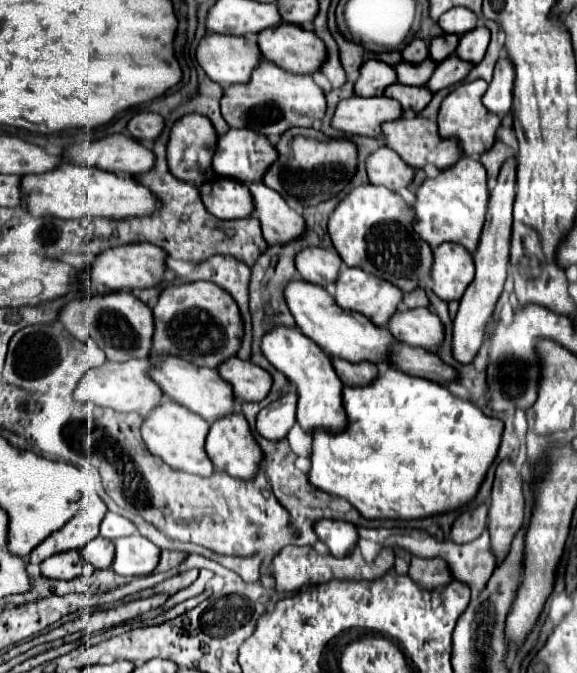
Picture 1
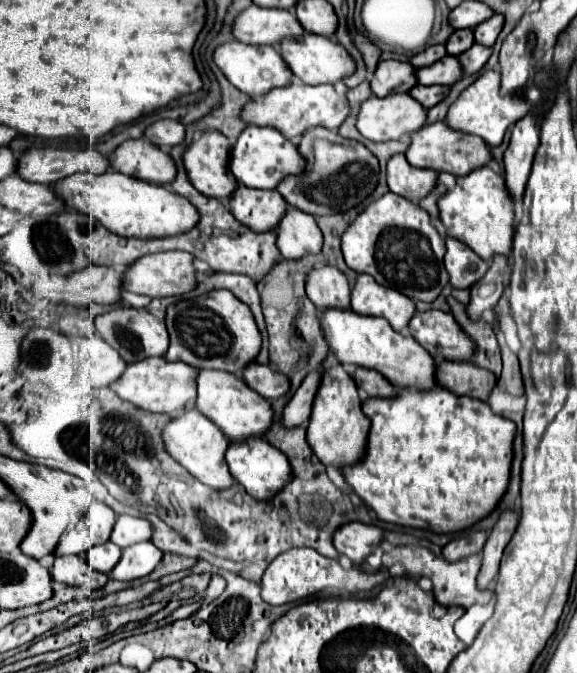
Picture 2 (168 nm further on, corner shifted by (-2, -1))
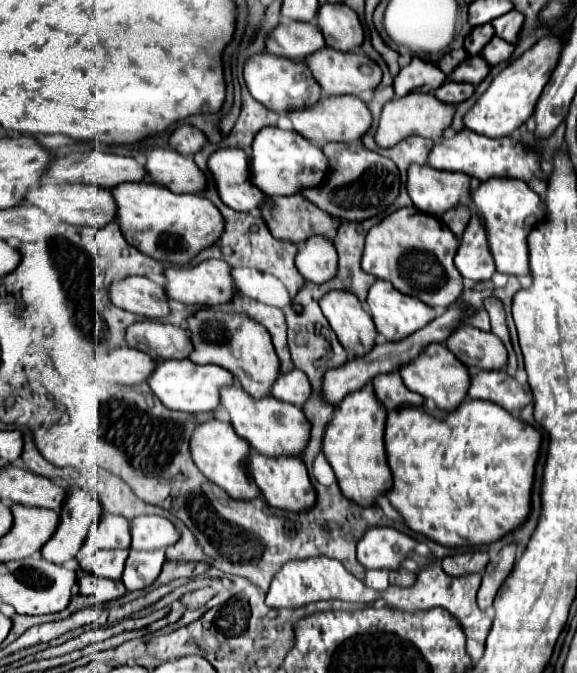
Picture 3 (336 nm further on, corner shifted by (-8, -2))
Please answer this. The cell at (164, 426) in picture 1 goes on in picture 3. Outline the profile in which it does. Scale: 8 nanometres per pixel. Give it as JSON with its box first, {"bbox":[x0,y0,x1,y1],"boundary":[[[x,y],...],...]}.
{"bbox":[189,419,259,499],"boundary":[[[209,419],[205,423],[199,423],[191,435],[189,441],[191,459],[197,465],[197,469],[215,485],[227,491],[233,499],[253,499],[259,495],[257,485],[253,485],[253,479],[245,473],[241,465],[245,465],[245,453],[249,453],[249,445],[237,437],[233,427],[219,419]]]}

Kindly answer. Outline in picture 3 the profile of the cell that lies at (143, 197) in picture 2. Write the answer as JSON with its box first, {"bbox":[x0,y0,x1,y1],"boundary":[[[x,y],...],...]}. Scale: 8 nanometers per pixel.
{"bbox":[111,181,223,265],"boundary":[[[153,181],[121,183],[111,189],[111,195],[117,205],[117,223],[125,241],[167,265],[185,265],[201,249],[213,245],[217,237],[221,237],[223,217],[219,209],[201,195],[177,195]]]}

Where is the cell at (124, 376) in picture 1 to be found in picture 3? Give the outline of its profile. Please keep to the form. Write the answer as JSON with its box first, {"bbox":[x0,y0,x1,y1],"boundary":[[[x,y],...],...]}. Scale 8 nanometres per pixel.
{"bbox":[147,359,235,413],"boundary":[[[189,359],[181,361],[161,361],[155,365],[153,373],[147,379],[149,389],[153,395],[173,411],[183,411],[183,413],[203,413],[211,411],[213,407],[219,405],[219,389],[221,385],[233,385],[235,379],[233,375],[219,367],[219,365],[195,365]]]}

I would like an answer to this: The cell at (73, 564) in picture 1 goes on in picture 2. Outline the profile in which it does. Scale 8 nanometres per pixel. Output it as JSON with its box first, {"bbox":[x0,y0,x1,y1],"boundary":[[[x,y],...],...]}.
{"bbox":[51,556,109,590],"boundary":[[[57,556],[51,574],[59,582],[65,582],[69,586],[87,586],[91,590],[103,588],[109,580],[107,574],[91,570],[81,556]]]}

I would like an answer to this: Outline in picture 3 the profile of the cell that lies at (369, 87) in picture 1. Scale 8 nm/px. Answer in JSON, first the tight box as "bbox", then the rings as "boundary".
{"bbox":[393,57,447,97],"boundary":[[[413,57],[413,61],[399,69],[397,77],[393,79],[395,97],[405,97],[419,89],[419,93],[431,93],[439,85],[443,85],[447,79],[441,69],[437,69],[435,63],[423,61],[419,57]]]}

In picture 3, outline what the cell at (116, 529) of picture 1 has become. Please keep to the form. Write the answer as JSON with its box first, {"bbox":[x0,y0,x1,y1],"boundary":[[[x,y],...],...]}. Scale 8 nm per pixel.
{"bbox":[131,515,179,551],"boundary":[[[145,515],[135,517],[131,521],[131,549],[137,551],[151,551],[151,549],[165,549],[177,543],[179,533],[175,531],[173,523],[159,515]]]}

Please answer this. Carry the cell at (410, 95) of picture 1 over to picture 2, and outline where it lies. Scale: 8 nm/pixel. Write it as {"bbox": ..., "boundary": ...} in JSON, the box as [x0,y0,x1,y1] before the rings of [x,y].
{"bbox":[409,84,451,108],"boundary":[[[417,84],[415,88],[411,88],[409,94],[415,96],[415,100],[421,102],[425,108],[433,108],[449,94],[449,90],[451,88],[447,88],[447,86],[421,86],[421,84]]]}

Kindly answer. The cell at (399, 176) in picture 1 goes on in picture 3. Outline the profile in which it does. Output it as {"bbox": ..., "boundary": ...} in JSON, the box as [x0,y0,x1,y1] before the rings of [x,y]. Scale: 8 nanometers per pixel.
{"bbox":[407,165,471,217],"boundary":[[[411,165],[407,169],[407,193],[417,209],[423,213],[433,213],[435,217],[441,217],[443,211],[455,207],[459,203],[461,195],[469,195],[471,189],[471,177],[465,173],[455,173],[455,171],[441,171],[433,169],[429,165]]]}

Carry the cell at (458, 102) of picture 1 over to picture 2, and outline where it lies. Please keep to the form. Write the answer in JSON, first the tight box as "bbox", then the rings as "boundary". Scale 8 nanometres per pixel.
{"bbox":[445,70,531,146],"boundary":[[[487,70],[457,98],[457,102],[453,102],[445,122],[453,130],[481,136],[489,146],[499,146],[503,142],[505,130],[517,120],[521,120],[529,110],[531,110],[531,104],[525,100],[523,94],[499,96],[499,72]]]}

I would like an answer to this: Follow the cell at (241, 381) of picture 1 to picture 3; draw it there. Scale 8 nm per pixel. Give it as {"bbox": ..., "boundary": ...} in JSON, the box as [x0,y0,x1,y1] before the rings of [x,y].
{"bbox":[271,369,311,407],"boundary":[[[293,369],[293,371],[285,373],[285,375],[279,375],[277,381],[271,387],[273,397],[277,397],[277,399],[281,399],[285,403],[293,403],[297,407],[301,407],[305,403],[309,393],[311,393],[309,381],[307,381],[305,373],[299,371],[299,369]]]}

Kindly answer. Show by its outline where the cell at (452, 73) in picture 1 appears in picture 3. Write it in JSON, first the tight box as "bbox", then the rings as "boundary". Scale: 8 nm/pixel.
{"bbox":[481,37,513,65],"boundary":[[[493,37],[493,39],[485,45],[485,49],[481,51],[481,57],[485,57],[485,61],[487,61],[489,65],[497,65],[497,63],[501,63],[501,61],[507,61],[507,59],[511,57],[511,53],[513,53],[513,45],[511,45],[511,43],[501,41],[499,37]]]}

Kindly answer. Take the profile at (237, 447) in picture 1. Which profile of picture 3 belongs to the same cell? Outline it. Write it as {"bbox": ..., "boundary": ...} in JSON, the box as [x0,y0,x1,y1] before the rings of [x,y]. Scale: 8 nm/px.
{"bbox":[247,451,315,511],"boundary":[[[249,451],[247,455],[247,471],[253,477],[253,481],[257,483],[261,495],[267,499],[267,503],[271,507],[279,507],[279,509],[287,509],[287,511],[303,511],[313,507],[315,503],[315,489],[311,487],[309,475],[307,475],[307,467],[301,461],[301,457],[267,457],[255,451]]]}

